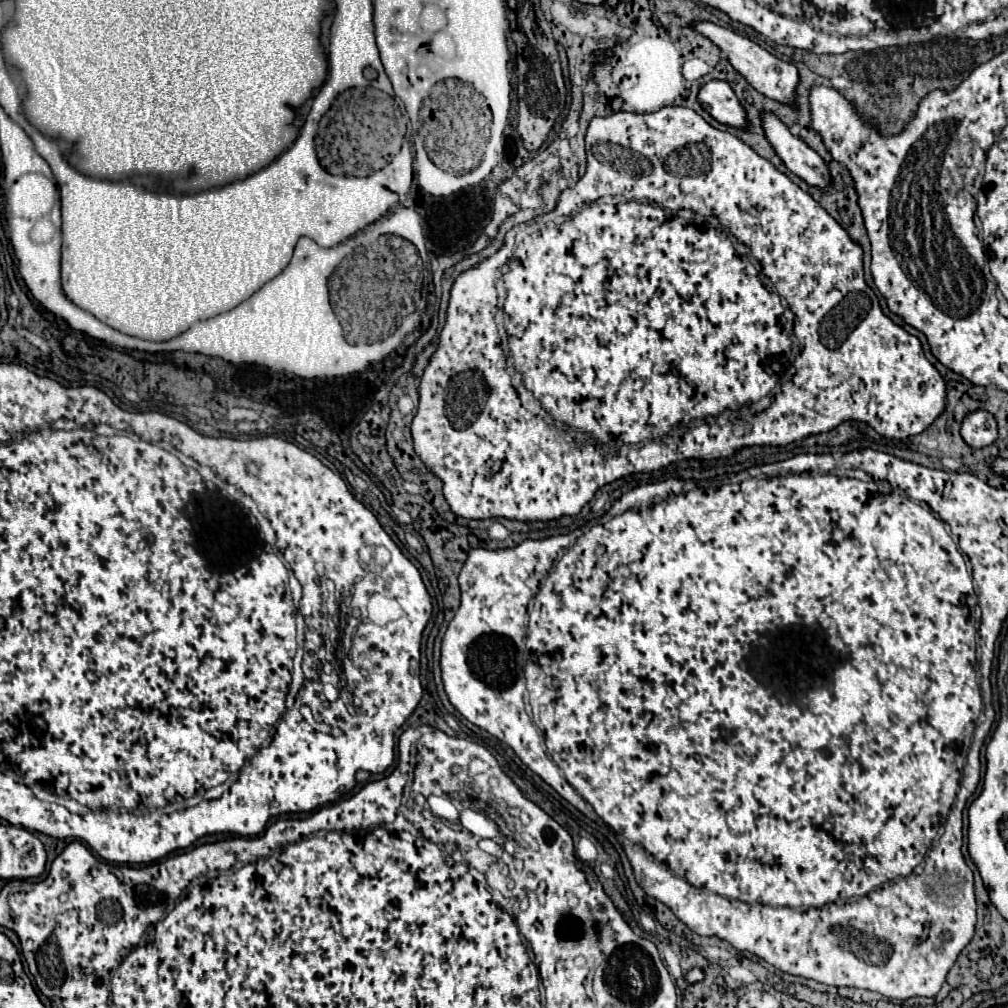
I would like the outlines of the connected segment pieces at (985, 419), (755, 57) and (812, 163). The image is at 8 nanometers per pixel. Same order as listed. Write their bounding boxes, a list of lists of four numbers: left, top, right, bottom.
[[961,411,997,449],[695,23,799,105],[763,113,831,189]]

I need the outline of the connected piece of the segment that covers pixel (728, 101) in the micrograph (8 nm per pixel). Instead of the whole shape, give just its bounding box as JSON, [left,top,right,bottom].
[699,81,749,129]

